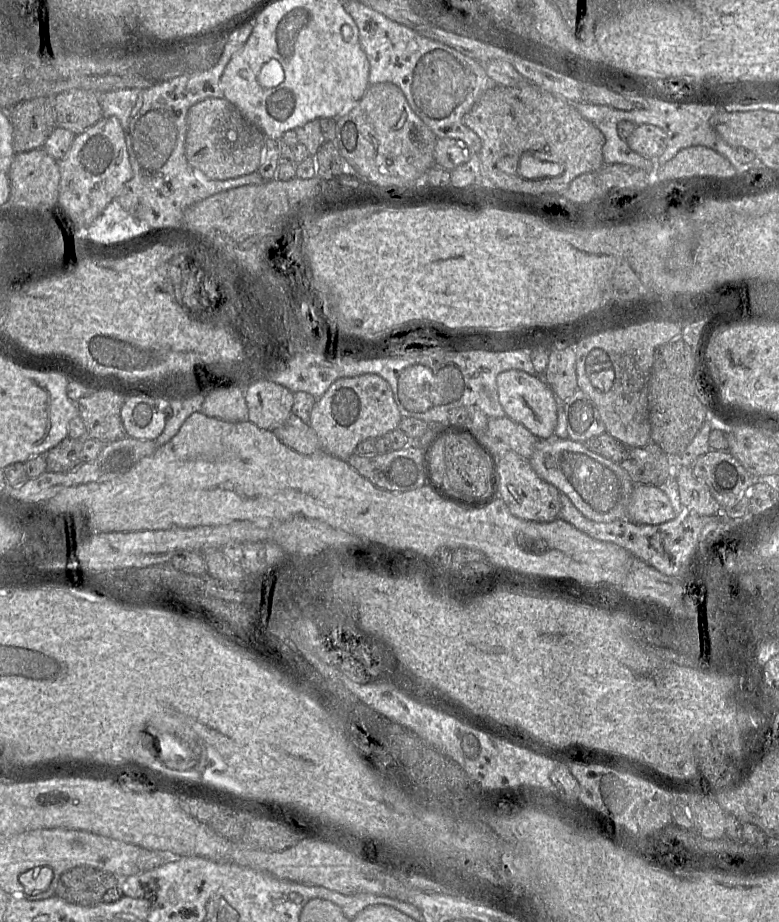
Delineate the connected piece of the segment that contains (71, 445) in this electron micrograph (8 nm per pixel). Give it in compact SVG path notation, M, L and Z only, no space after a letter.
M66 437L45 455L46 471L66 472L80 465L83 439Z

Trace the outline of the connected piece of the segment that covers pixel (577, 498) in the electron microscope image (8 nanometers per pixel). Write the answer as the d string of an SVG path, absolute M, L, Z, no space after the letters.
M554 437L539 440L529 461L537 475L565 494L586 518L602 523L628 520L634 483L619 464L590 451L581 442Z

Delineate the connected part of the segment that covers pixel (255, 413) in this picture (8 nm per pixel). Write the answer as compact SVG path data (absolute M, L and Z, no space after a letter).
M260 380L244 388L248 420L265 430L283 425L291 415L293 392L269 380Z

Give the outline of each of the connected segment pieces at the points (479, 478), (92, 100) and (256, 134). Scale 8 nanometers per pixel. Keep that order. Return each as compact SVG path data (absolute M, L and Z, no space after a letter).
M450 434L439 440L431 452L430 466L433 480L458 500L478 501L492 492L490 459L467 435Z
M72 89L59 93L53 98L53 106L56 112L57 127L68 129L75 135L83 133L103 118L99 95L85 89Z
M207 98L193 105L188 111L187 125L187 161L207 177L225 180L258 170L263 158L266 137L225 98Z

